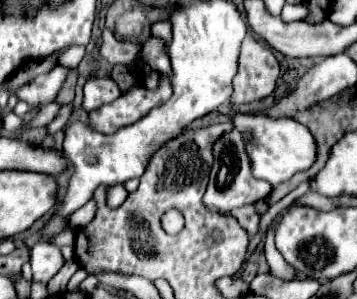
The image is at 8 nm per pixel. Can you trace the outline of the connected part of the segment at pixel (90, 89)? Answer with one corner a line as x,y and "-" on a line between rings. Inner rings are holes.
110,77
102,79
90,79
88,85
84,85
84,109
94,111
106,103
112,103
116,97
120,97
122,91
118,89
116,81

